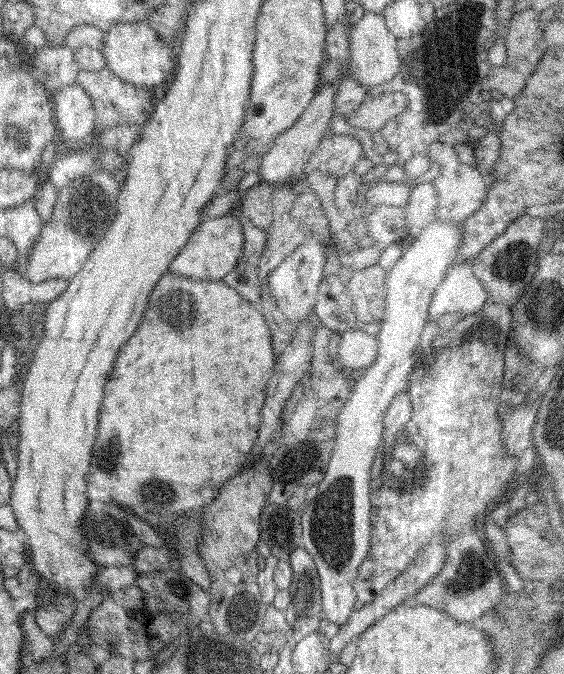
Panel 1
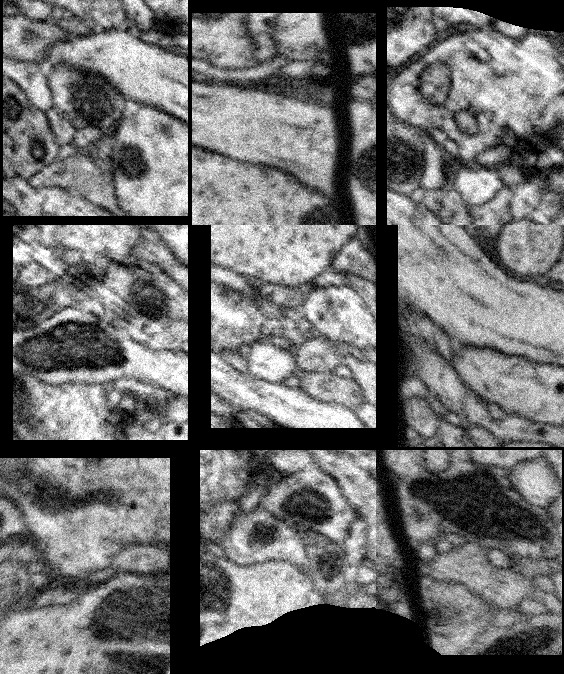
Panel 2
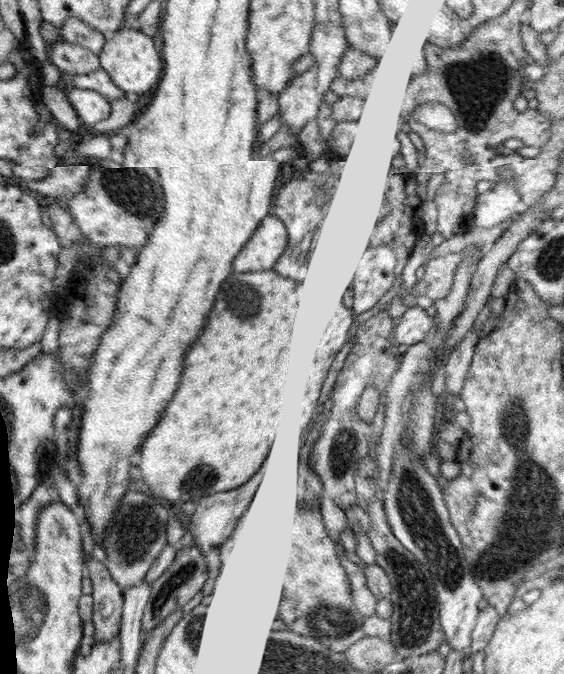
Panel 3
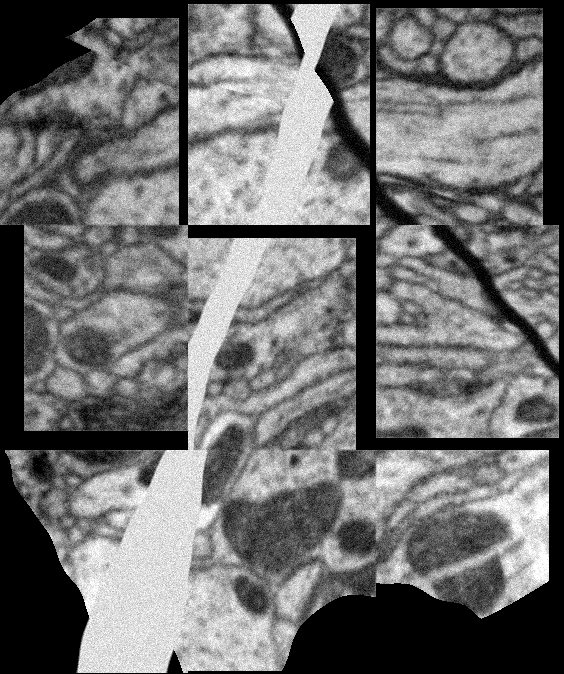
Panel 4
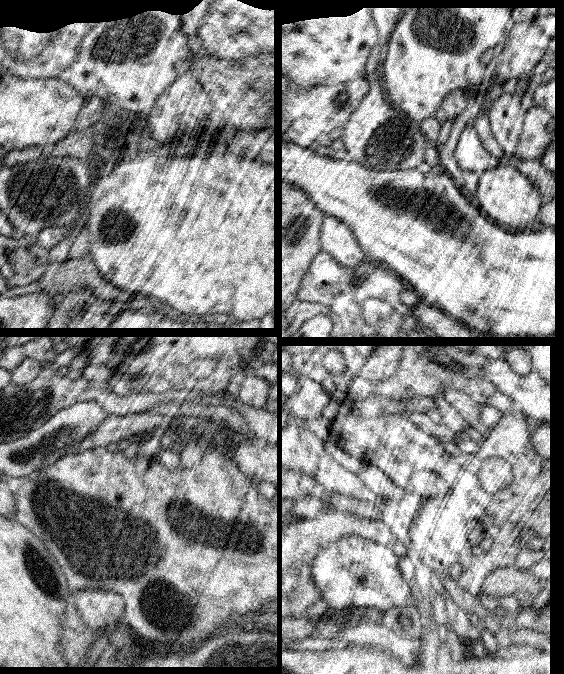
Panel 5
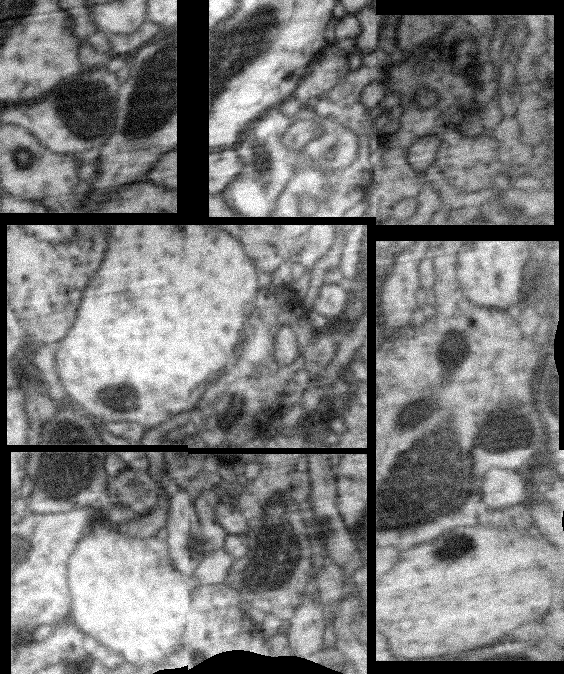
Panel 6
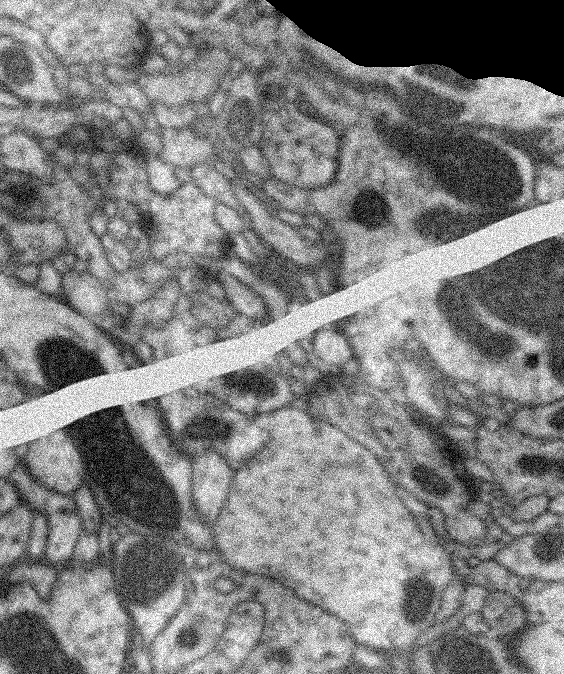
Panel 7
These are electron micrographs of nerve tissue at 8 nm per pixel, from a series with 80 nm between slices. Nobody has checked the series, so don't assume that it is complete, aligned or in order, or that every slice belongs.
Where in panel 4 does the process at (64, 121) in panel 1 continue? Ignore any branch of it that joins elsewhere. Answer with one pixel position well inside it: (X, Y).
(407, 37)

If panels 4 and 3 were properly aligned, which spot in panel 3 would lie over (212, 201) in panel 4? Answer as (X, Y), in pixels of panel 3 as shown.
(224, 395)

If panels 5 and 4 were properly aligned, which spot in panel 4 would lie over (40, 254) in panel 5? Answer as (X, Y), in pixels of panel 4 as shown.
(95, 253)

